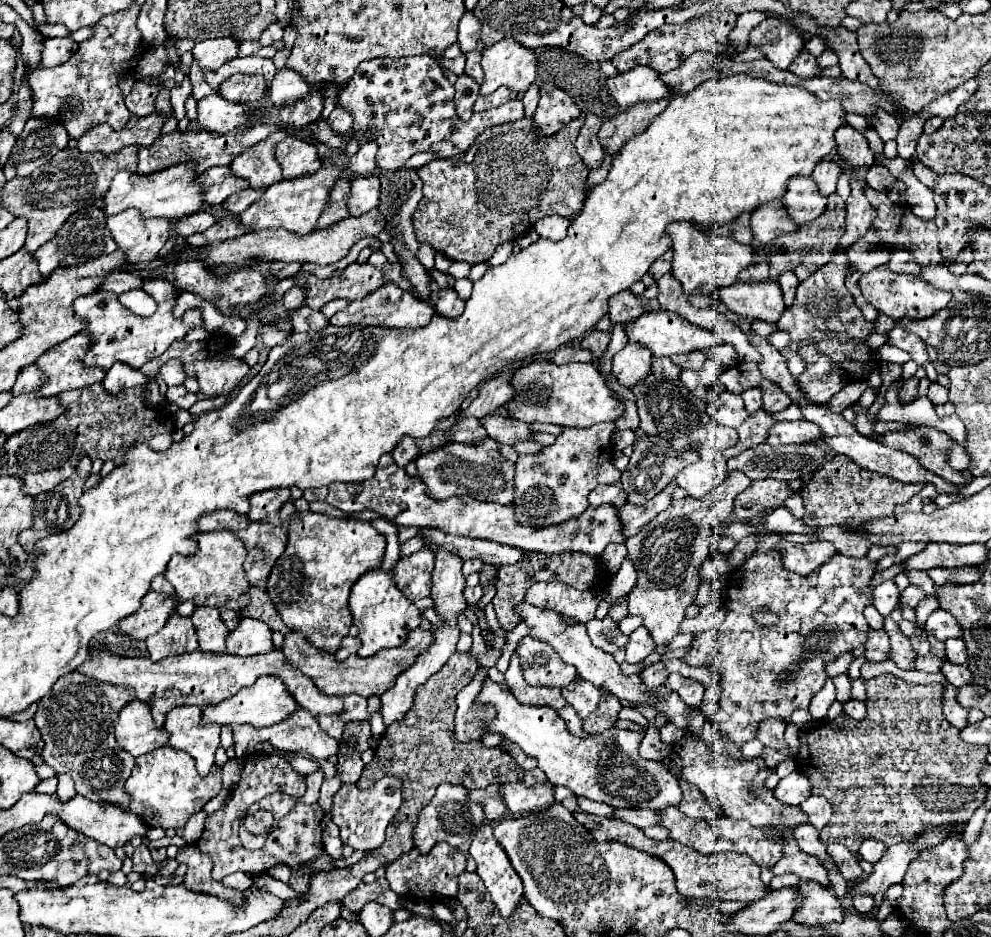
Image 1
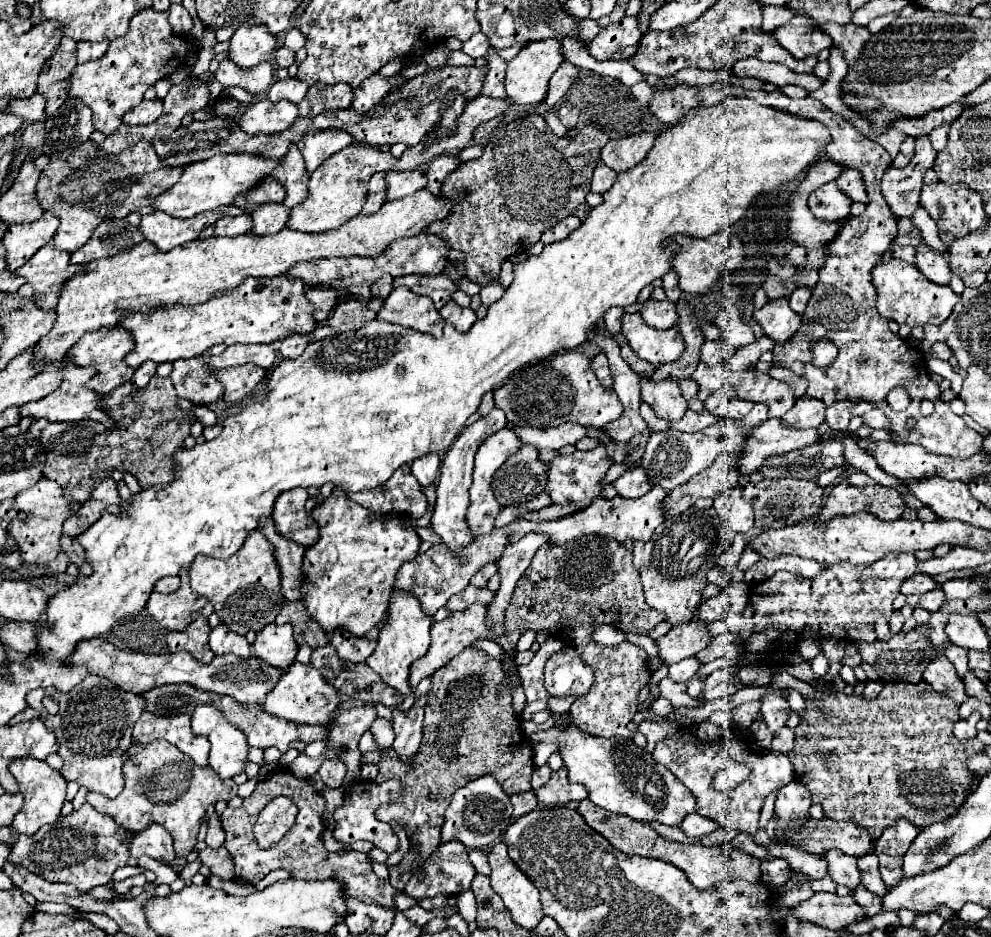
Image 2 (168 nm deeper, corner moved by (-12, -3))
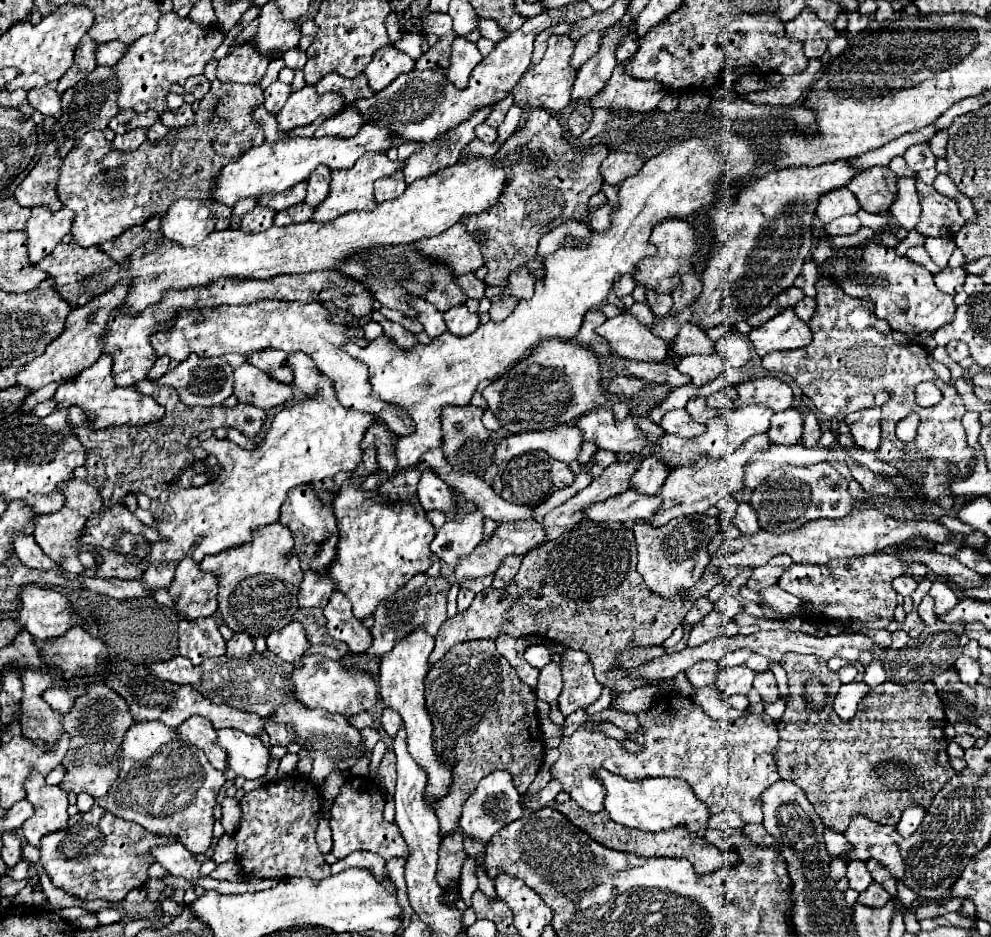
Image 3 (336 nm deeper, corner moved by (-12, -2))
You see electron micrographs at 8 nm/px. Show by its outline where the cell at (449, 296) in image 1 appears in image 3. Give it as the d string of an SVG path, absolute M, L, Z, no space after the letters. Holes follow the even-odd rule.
M464 304L444 312L444 320L446 320L448 332L456 336L468 336L478 328L478 314L470 314Z

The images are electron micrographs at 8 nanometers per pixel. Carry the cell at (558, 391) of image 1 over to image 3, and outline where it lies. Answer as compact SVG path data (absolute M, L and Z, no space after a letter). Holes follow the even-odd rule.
M546 340L544 344L538 344L536 352L486 386L482 396L500 426L510 434L572 426L582 414L606 404L596 354L584 346L564 340Z

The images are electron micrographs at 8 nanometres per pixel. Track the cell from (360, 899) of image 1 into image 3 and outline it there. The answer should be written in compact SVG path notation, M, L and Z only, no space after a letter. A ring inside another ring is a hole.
M304 776L288 778L278 784L266 784L258 790L246 793L240 801L240 828L234 834L238 848L236 856L244 868L244 872L252 878L292 878L292 876L306 876L306 878L326 878L330 874L330 866L324 862L322 852L316 844L314 832L318 826L318 812L320 812L320 794L312 786L312 782Z

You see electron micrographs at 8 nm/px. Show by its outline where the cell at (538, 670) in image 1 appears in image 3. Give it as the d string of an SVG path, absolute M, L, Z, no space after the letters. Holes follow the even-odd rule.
M580 650L564 652L560 668L564 688L558 696L558 710L568 718L572 712L592 706L600 698L602 684L594 678L592 664Z

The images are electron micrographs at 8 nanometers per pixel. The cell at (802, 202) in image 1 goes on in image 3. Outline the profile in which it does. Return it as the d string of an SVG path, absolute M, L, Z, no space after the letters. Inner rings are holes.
M838 188L838 190L832 190L828 194L824 194L820 198L820 204L818 204L818 210L816 210L816 216L828 224L840 216L846 216L846 214L856 214L860 210L858 206L858 200L856 196L848 190L848 188Z

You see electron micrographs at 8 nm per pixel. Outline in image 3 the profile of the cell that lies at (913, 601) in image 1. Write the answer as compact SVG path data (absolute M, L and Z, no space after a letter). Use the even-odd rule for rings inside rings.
M936 580L934 584L932 584L932 588L930 588L930 592L928 592L932 598L934 598L934 602L936 602L936 606L934 606L934 612L936 614L944 614L944 612L948 612L954 604L956 604L956 594L944 584L944 582L940 582L940 580Z

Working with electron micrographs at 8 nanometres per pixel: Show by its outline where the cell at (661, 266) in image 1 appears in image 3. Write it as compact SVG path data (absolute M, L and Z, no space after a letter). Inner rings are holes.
M646 292L646 304L656 316L666 316L672 310L672 296L670 294L660 294L660 292Z

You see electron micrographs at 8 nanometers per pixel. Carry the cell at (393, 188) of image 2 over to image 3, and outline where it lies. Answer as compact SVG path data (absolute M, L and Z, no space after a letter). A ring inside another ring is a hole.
M494 104L478 108L470 120L460 122L456 128L440 134L432 144L420 146L406 162L404 162L404 172L406 172L406 182L414 182L426 174L432 174L440 170L442 166L454 164L460 158L460 152L464 146L474 138L474 128L482 124L488 114L492 112Z

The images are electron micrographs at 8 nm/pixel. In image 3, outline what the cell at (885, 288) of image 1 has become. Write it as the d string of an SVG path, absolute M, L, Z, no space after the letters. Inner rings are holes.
M824 236L818 240L818 246L812 252L812 262L818 266L820 276L832 276L832 280L840 280L840 288L844 288L848 296L872 300L876 316L884 318L896 332L932 334L940 326L954 320L954 296L940 292L934 284L934 276L926 268L908 256L898 256L894 248L882 244L866 244L864 256L860 256L860 260L848 260L848 256L844 256L844 250L834 248L830 238Z

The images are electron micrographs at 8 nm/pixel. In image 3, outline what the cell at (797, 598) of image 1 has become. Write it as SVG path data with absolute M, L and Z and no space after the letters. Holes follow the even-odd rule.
M890 552L890 554L870 554L870 556L862 556L862 558L838 558L838 560L832 560L832 562L824 564L824 566L790 564L790 568L786 568L784 574L780 576L778 586L782 590L798 596L806 604L810 604L812 613L816 618L824 617L824 620L820 620L822 624L828 622L837 623L844 627L858 624L858 626L868 626L868 628L884 628L894 620L895 609L898 605L898 594L892 588L892 580L896 576L902 576L904 572L906 572L906 566L894 552Z

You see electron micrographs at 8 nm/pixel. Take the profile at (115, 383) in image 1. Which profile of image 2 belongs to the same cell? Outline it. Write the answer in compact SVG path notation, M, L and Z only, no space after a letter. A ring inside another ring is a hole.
M152 361L142 363L142 365L134 371L134 375L132 375L132 385L134 385L134 387L138 387L138 389L146 387L154 373L156 373L156 363L152 363Z

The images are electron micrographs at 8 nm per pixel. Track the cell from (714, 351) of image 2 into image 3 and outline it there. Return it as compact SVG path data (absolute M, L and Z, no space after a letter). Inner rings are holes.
M728 332L716 344L726 366L744 366L750 360L750 342L738 332Z

